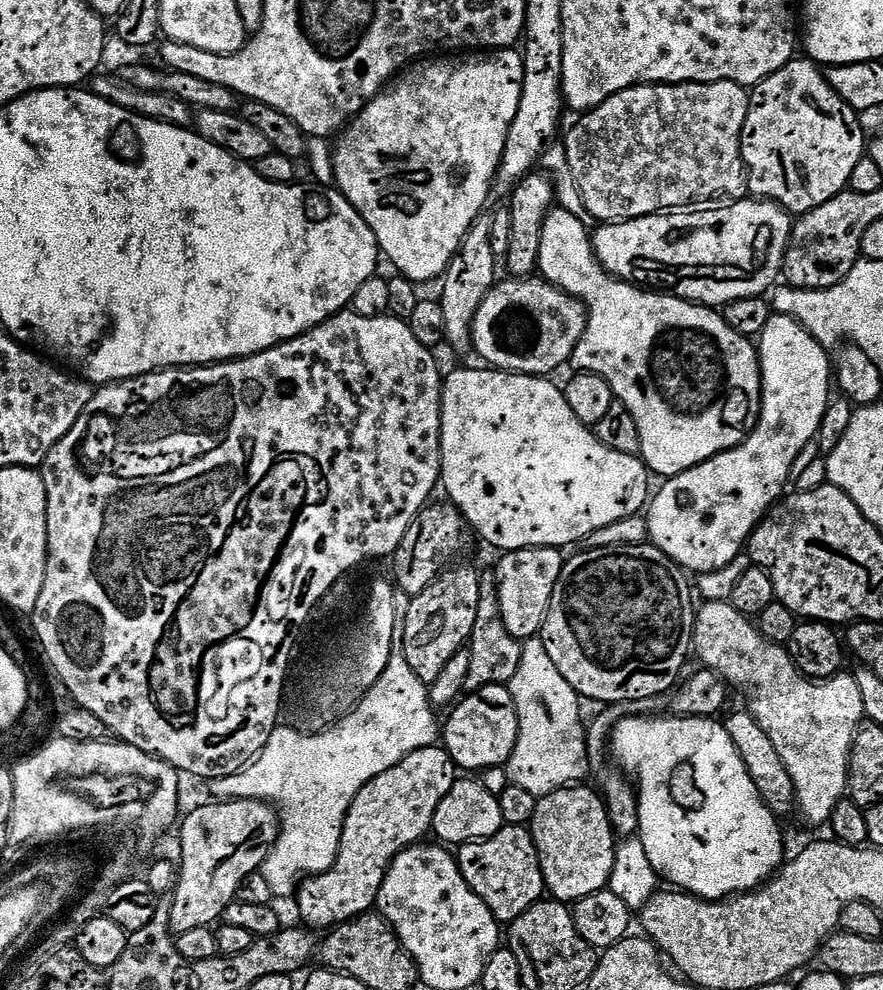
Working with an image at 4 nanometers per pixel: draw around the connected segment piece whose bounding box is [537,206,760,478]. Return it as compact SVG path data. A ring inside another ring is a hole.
M559 206L553 207L548 212L546 222L543 223L541 245L539 247L539 258L537 260L537 269L542 273L541 277L551 286L558 288L561 292L567 293L575 301L581 303L586 311L587 328L583 331L582 338L579 339L578 346L570 350L568 363L577 372L588 372L598 374L607 385L610 386L613 397L626 406L634 424L638 429L639 436L639 457L644 464L648 465L649 473L660 475L660 478L677 476L726 450L736 448L744 441L753 430L756 423L760 420L760 396L754 396L748 400L748 406L742 406L740 403L740 424L724 424L724 420L732 420L736 416L736 408L731 404L724 404L724 412L716 408L716 413L708 412L704 420L698 419L692 415L688 420L681 420L683 413L673 408L666 402L661 390L658 388L654 374L663 374L664 376L674 376L675 389L680 391L686 384L698 386L700 382L692 384L692 364L696 360L704 360L704 364L712 367L712 348L704 348L708 340L712 340L711 333L704 332L704 312L711 308L709 305L682 304L678 300L670 300L656 290L647 290L639 285L628 284L622 280L613 278L600 264L595 254L594 242L589 232L582 222L579 222L575 216L566 212ZM674 328L674 344L676 344L676 354L674 354L674 368L670 362L664 362L664 342L668 334L664 330ZM676 328L688 328L690 336L676 336Z

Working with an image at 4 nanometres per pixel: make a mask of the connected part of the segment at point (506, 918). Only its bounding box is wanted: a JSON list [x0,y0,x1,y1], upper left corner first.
[458,824,545,922]

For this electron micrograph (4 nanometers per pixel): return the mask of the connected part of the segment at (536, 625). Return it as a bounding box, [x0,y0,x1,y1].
[494,548,565,642]

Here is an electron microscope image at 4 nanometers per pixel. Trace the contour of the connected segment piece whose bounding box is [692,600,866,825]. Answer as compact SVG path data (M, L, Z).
M709 600L699 605L696 614L696 626L692 630L692 647L695 659L699 660L707 671L716 673L725 684L731 686L733 689L741 688L744 691L744 696L748 699L748 704L746 704L747 711L751 712L758 722L758 726L762 726L762 730L766 730L766 734L770 734L770 742L774 742L774 746L778 750L778 754L782 758L782 762L786 766L790 778L794 782L798 812L801 812L812 824L827 825L831 821L834 810L840 805L840 801L845 799L848 792L848 764L852 760L852 744L856 741L856 734L860 731L866 720L864 707L862 706L862 690L858 686L855 675L849 674L849 676L844 676L845 674L837 674L831 679L824 679L819 682L807 678L807 676L804 676L799 671L785 645L775 644L767 640L760 633L759 627L749 617L741 614L732 603L723 600Z

